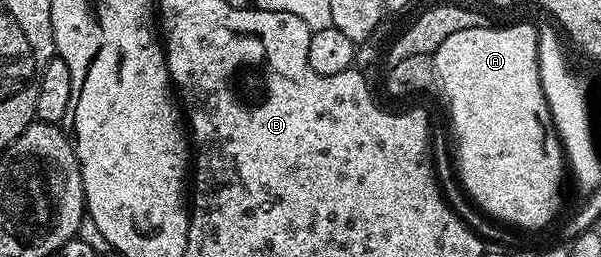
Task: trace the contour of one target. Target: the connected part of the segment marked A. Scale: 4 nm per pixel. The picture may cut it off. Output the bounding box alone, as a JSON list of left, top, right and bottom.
[433,22,565,230]

